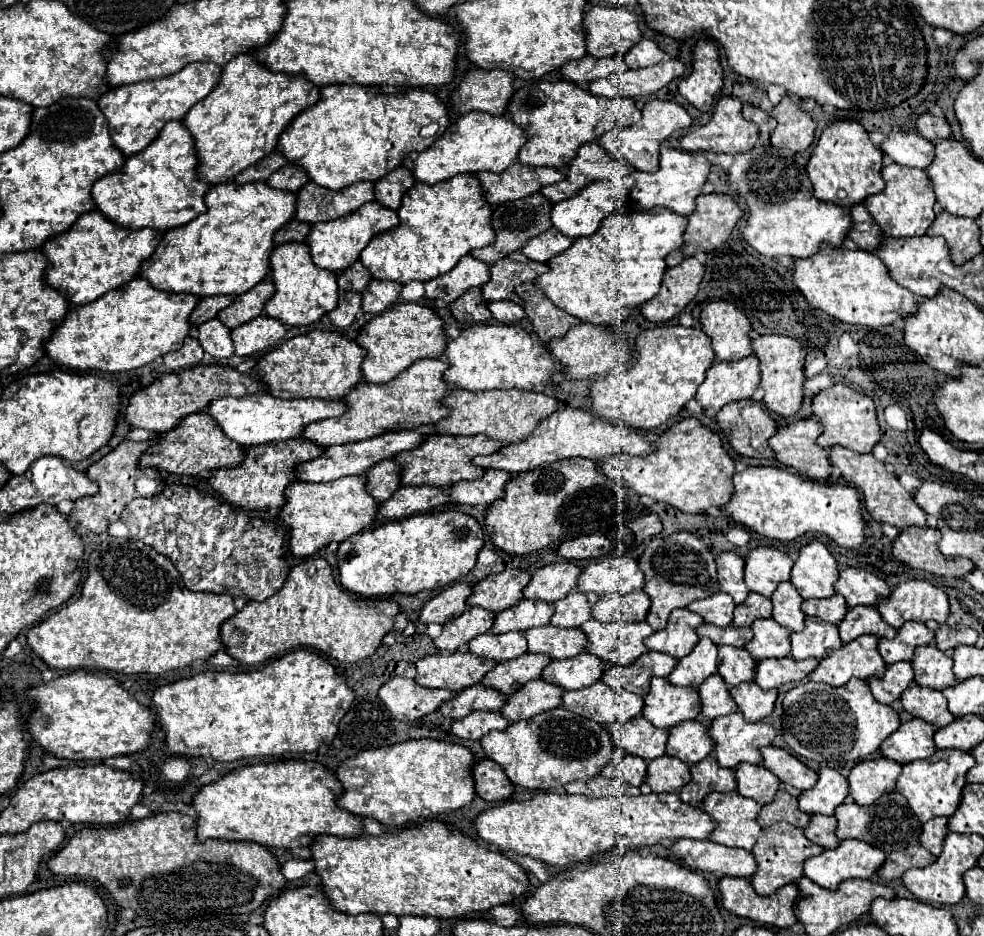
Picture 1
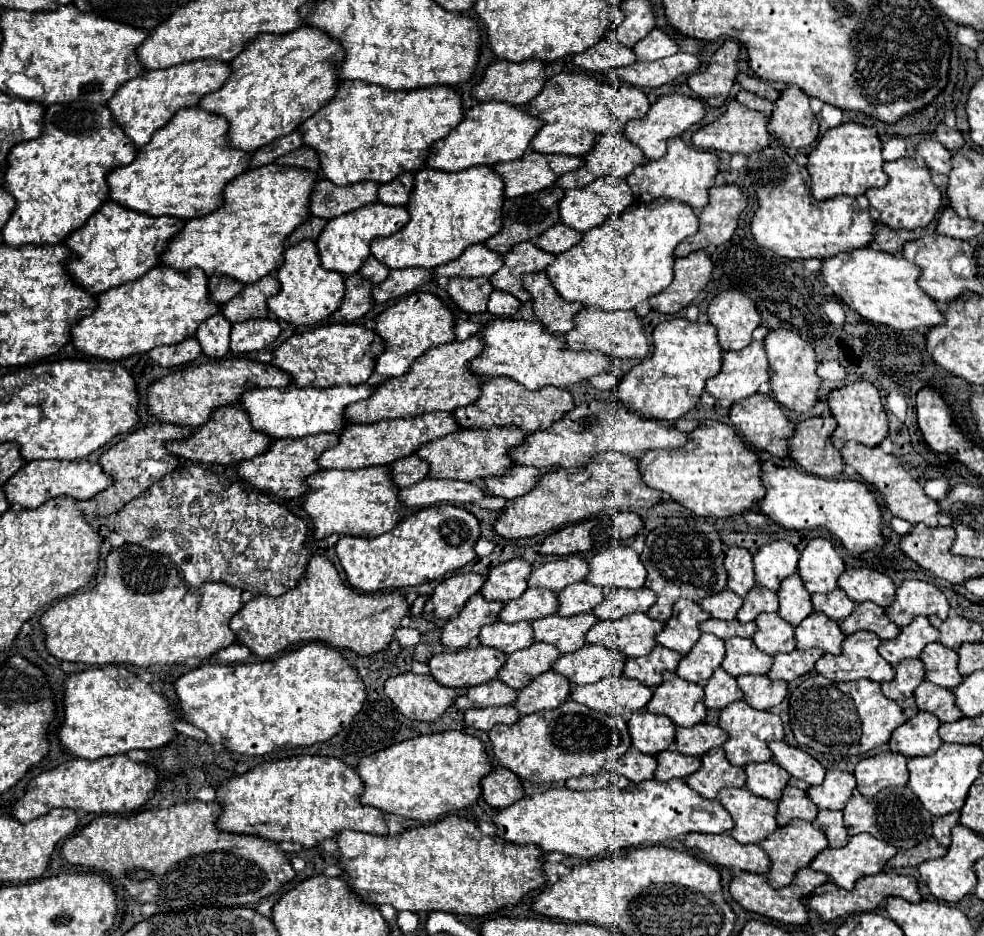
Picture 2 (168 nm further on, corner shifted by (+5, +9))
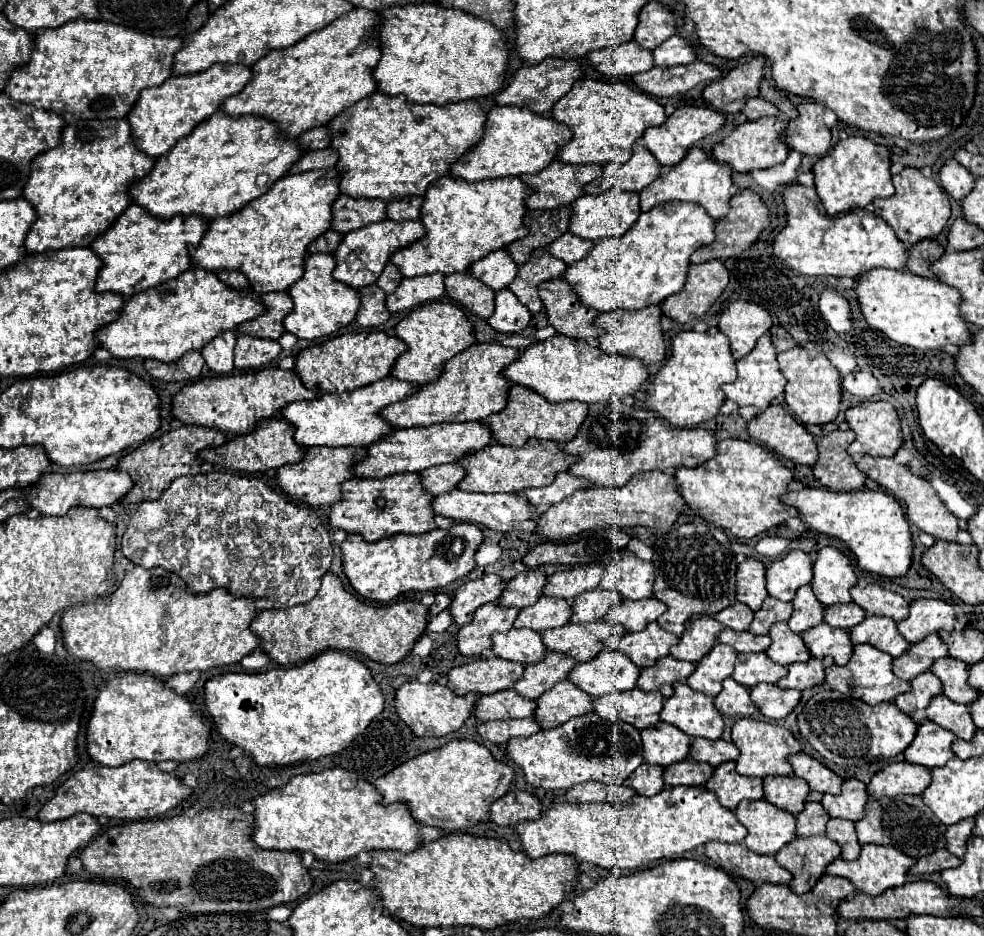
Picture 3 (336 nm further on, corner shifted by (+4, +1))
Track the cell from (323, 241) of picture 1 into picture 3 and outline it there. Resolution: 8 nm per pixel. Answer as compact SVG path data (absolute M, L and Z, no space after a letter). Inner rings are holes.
M384 219L384 221L378 221L376 225L368 225L364 229L356 229L352 233L344 235L338 251L334 253L334 257L336 257L334 279L342 281L342 283L346 283L348 287L354 287L354 289L362 289L366 285L376 283L380 273L384 271L386 263L390 261L390 255L394 251L404 249L410 243L422 239L424 233L426 233L426 229L424 229L424 225L420 221L398 223L398 221Z

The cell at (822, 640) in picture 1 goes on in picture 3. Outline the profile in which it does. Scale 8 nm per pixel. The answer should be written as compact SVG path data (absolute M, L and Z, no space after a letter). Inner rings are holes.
M820 623L812 629L808 629L802 635L808 651L812 653L812 657L832 657L836 665L846 665L852 657L852 641L850 641L850 633L844 629L834 629L828 623Z

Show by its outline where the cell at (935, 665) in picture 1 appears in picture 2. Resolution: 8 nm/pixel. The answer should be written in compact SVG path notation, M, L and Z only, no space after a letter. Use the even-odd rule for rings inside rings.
M931 643L923 649L923 653L919 655L919 659L925 665L925 679L941 685L945 689L955 689L963 677L957 671L957 653L941 643Z

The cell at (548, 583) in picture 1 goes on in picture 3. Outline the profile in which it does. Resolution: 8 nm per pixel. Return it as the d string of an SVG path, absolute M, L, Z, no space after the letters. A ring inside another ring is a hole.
M582 565L568 571L558 571L548 577L544 595L574 599L580 593L596 589L602 581L602 575L604 575L604 569L598 565Z

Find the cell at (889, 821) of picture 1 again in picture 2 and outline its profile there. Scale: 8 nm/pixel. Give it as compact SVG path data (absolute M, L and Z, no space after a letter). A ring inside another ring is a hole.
M889 787L883 789L877 797L865 799L861 795L853 795L843 809L843 823L849 835L869 833L881 841L895 845L897 849L909 849L917 843L931 837L931 819L933 815L923 809L919 799L907 787Z

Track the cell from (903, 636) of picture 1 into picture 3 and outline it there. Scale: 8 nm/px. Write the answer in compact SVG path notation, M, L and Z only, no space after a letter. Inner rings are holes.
M932 633L924 641L910 645L908 653L894 659L894 675L902 681L910 681L920 673L930 671L932 663L940 657L948 657L948 647L938 633Z

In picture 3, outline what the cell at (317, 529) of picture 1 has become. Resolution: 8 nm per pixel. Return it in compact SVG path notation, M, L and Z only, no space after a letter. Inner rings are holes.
M400 473L384 479L350 479L342 485L342 501L332 505L330 525L334 529L344 529L346 533L358 533L366 541L378 541L390 535L422 535L436 529L432 501L434 495L426 493L422 487L420 473Z

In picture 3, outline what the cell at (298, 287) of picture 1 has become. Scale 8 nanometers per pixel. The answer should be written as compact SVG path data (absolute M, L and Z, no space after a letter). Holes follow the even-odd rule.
M328 253L310 255L306 259L304 277L288 289L288 293L294 301L294 311L284 319L284 327L288 333L296 335L298 339L312 341L312 339L328 337L356 319L356 313L360 309L360 295L356 289L352 289L332 277L332 271L336 267L334 261L336 261L334 255L328 255Z

